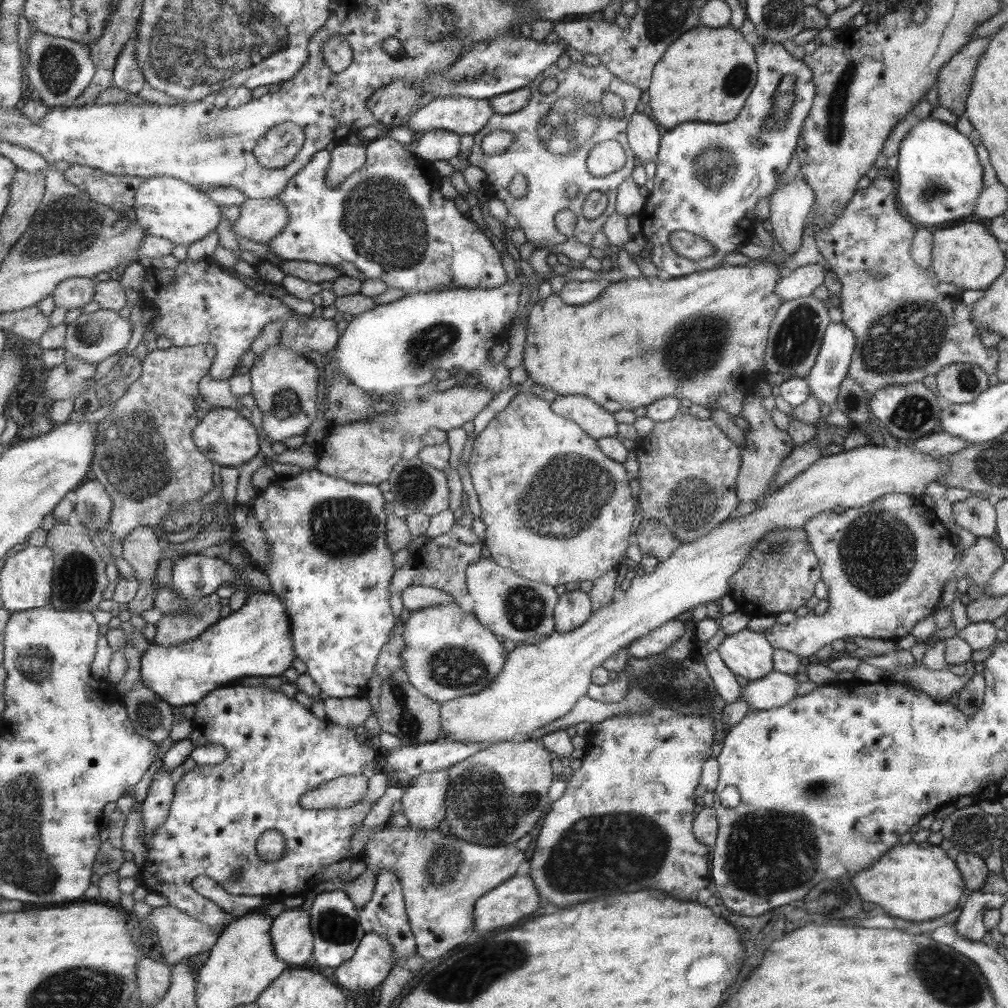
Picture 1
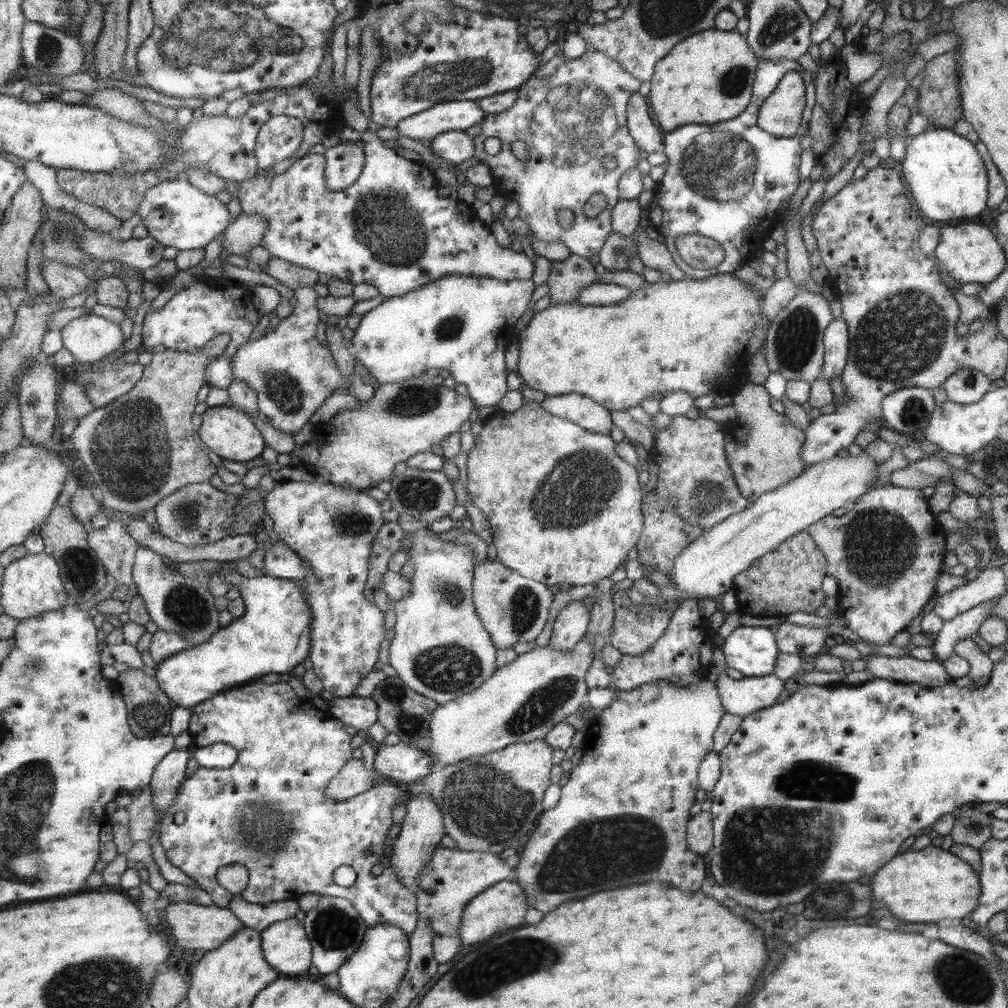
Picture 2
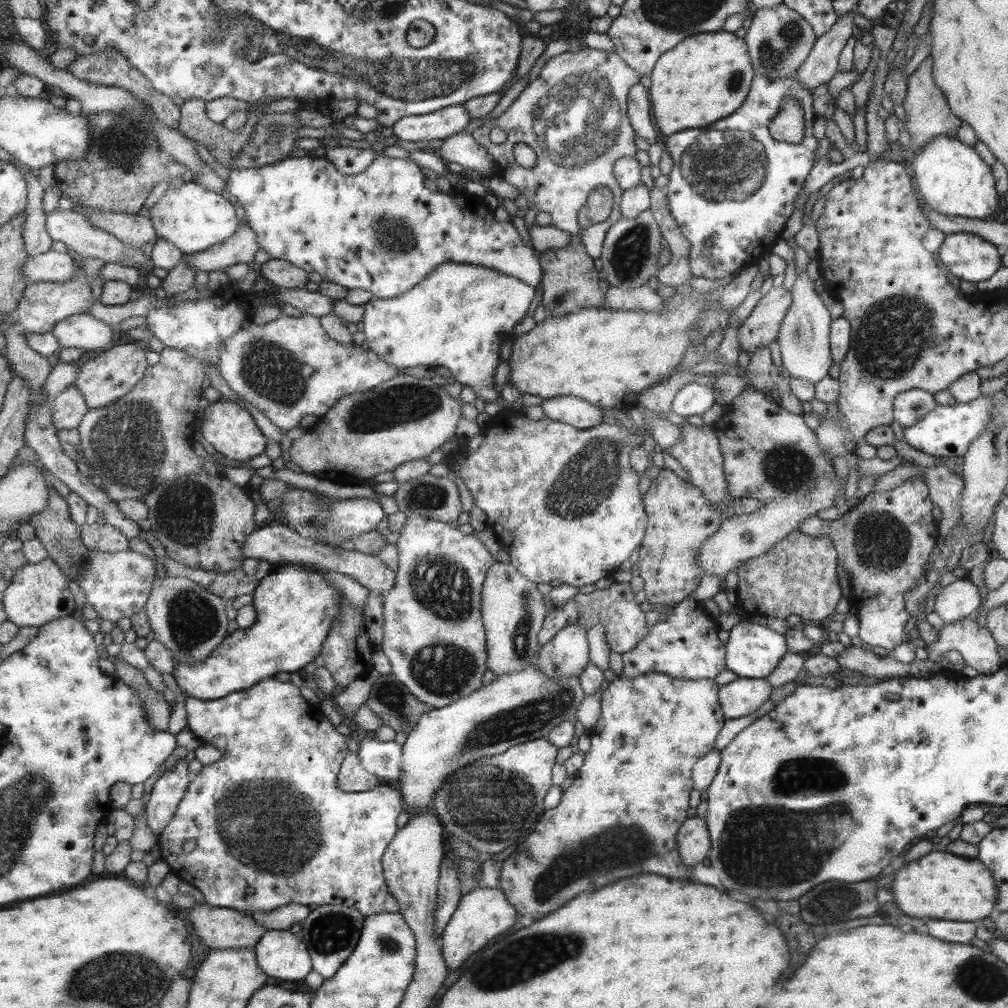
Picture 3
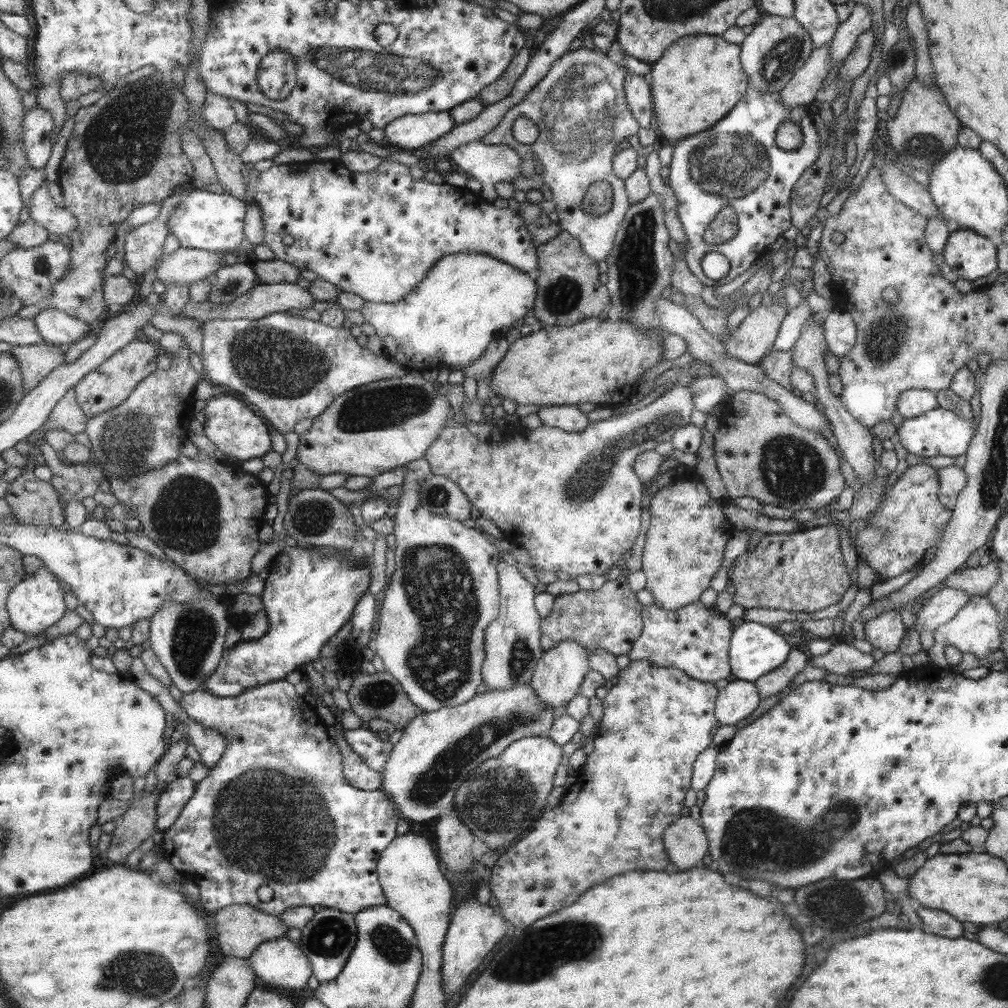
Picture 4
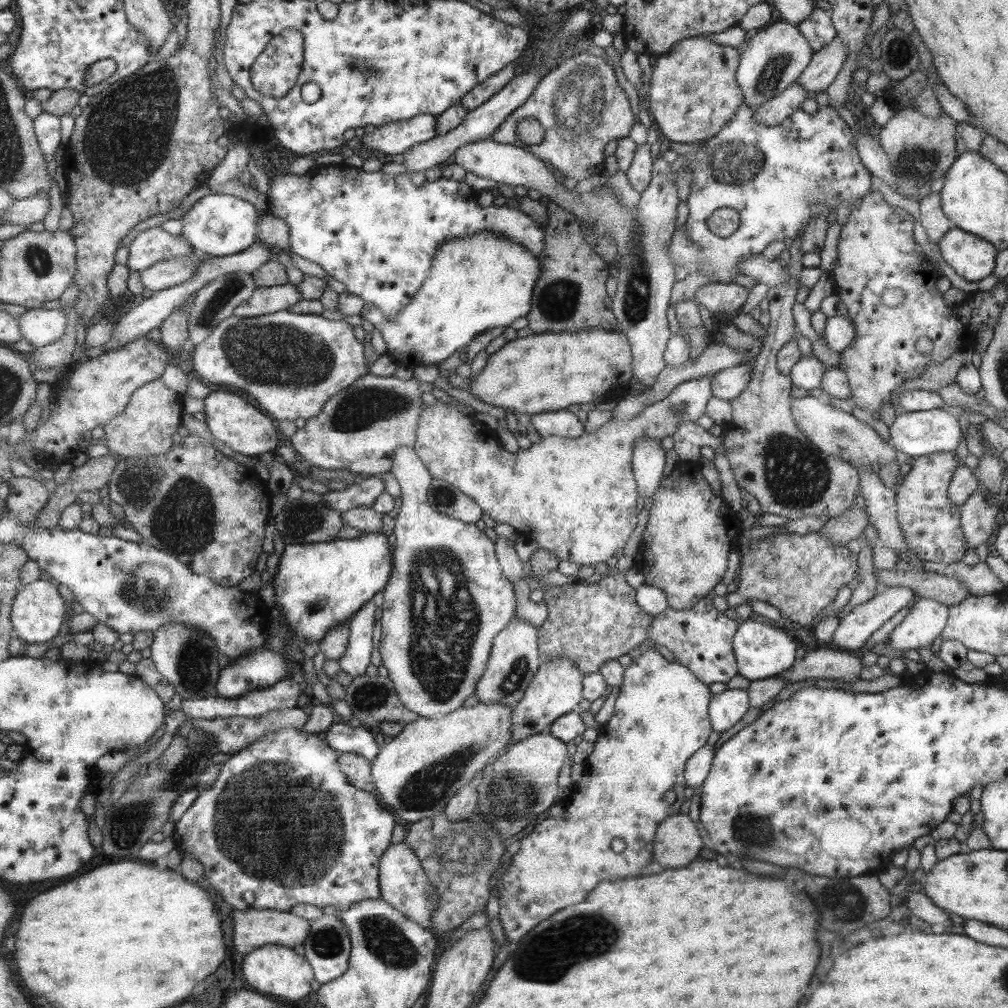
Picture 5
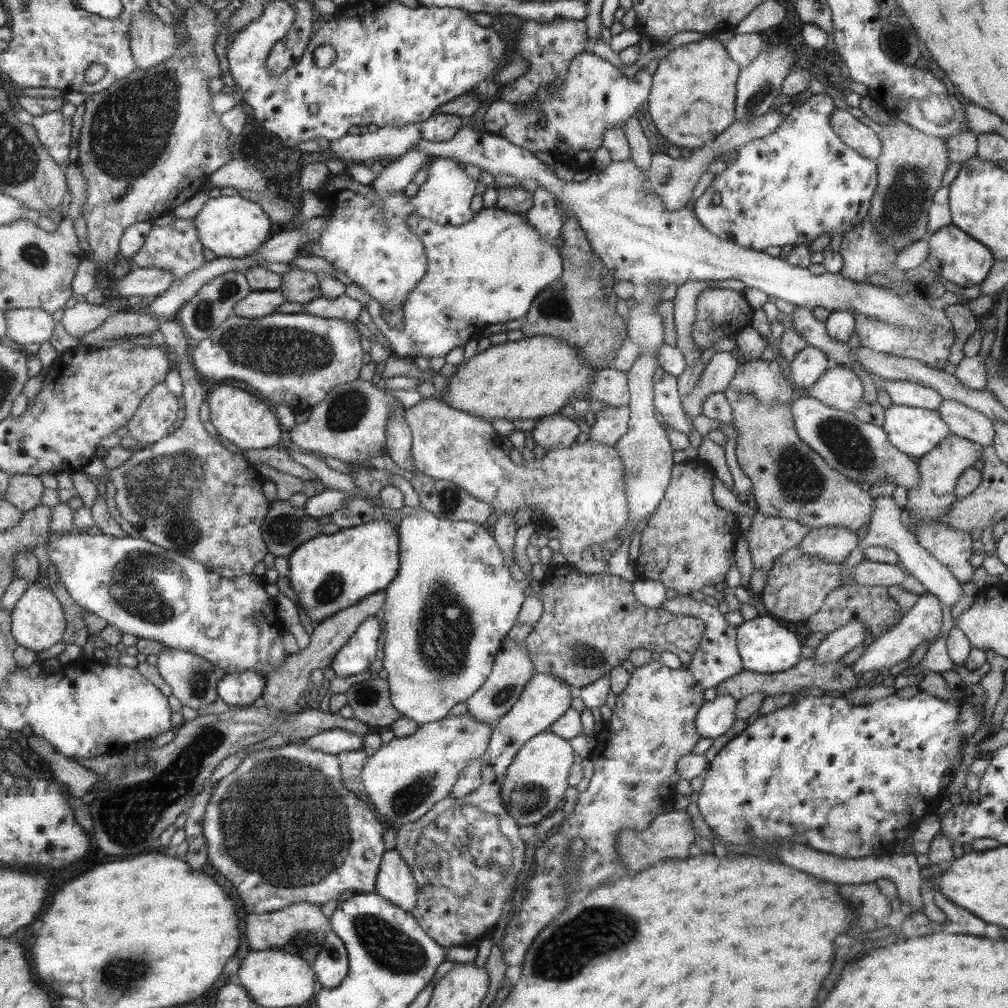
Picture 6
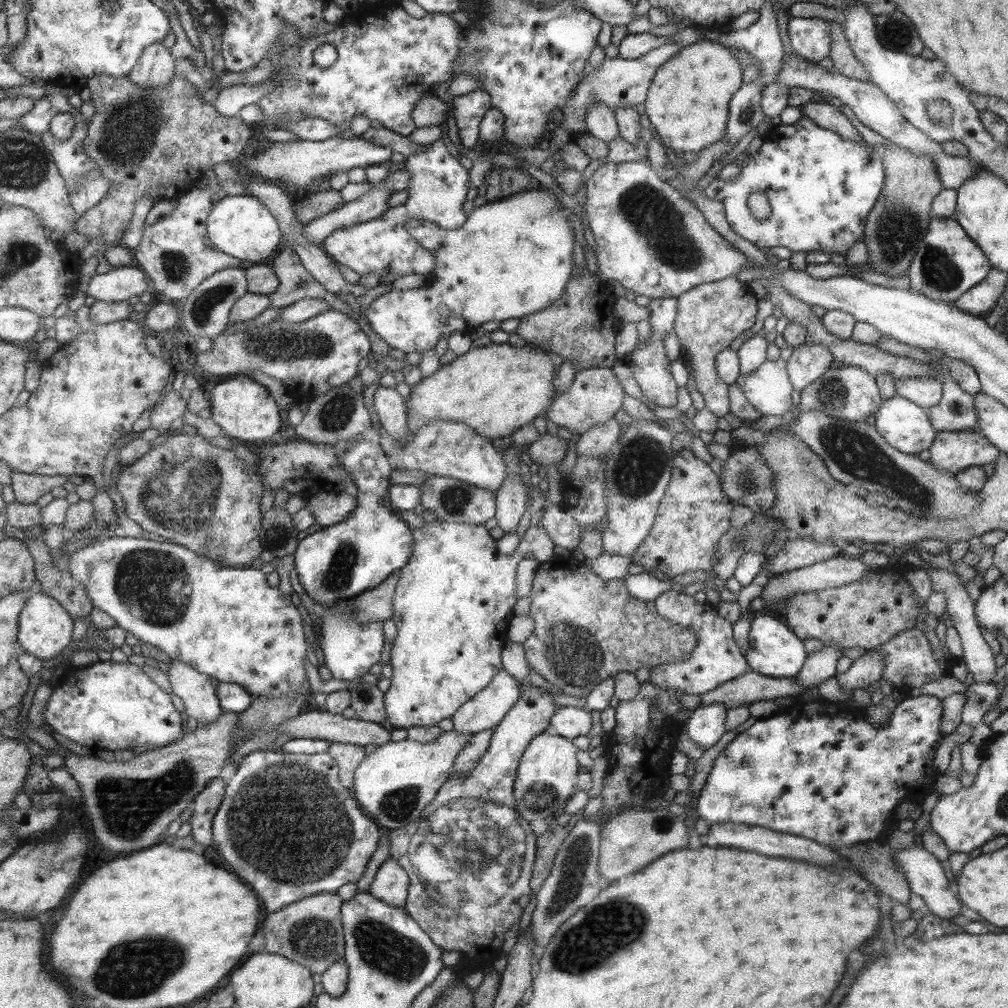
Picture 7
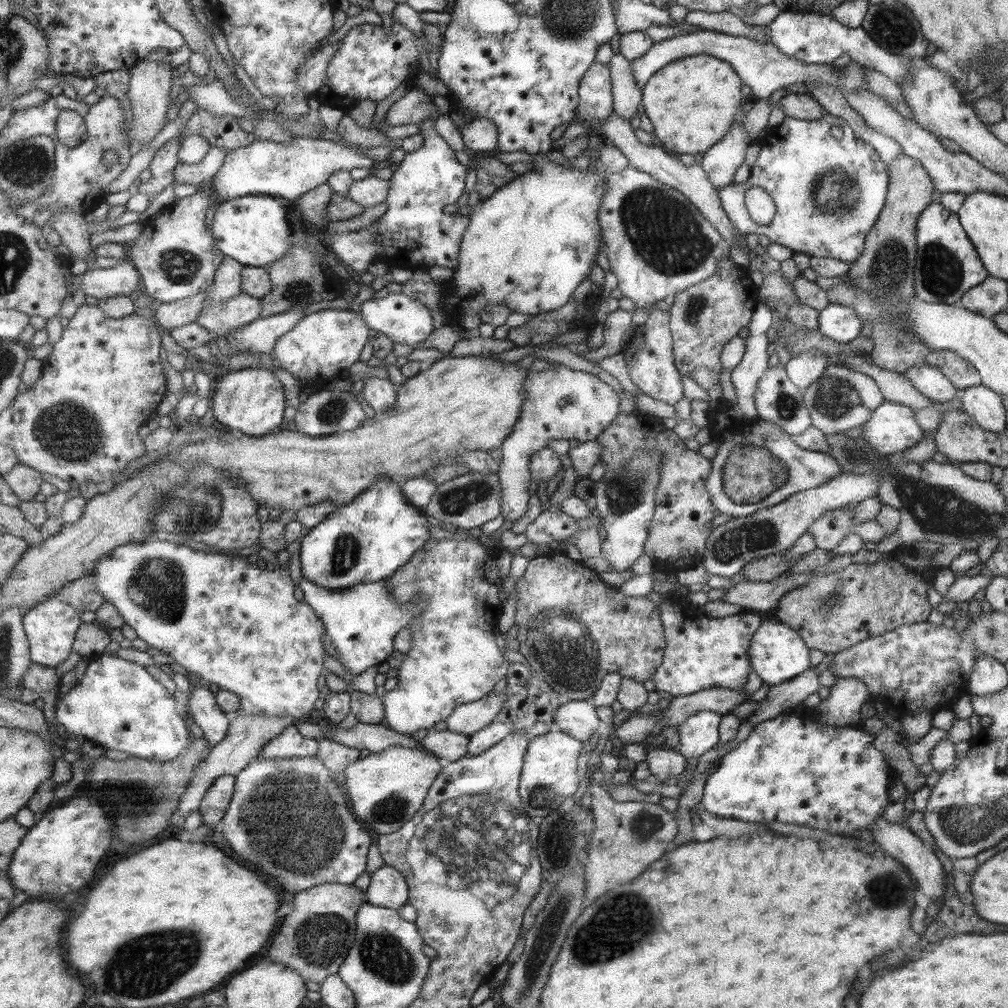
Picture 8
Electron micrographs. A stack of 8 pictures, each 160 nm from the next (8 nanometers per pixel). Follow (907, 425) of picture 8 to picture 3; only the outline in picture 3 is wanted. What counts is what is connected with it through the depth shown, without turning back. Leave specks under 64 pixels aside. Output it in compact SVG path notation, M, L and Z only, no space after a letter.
M979 396L967 403L955 405L937 405L923 419L902 429L903 438L911 448L925 454L956 458L966 454L967 447L988 425L993 410L993 399L990 396Z

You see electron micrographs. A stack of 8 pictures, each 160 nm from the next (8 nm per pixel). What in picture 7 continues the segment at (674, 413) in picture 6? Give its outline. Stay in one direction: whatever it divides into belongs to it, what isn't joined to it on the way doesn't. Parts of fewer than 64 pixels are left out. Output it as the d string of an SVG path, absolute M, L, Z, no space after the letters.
M645 344L623 358L643 396L659 407L676 404L677 389L663 344Z

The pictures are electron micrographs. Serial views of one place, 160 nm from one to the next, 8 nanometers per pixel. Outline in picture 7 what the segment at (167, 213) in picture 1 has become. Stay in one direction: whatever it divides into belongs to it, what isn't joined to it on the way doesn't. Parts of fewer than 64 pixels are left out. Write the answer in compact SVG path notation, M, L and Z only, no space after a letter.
M227 195L215 205L208 220L207 236L213 246L234 256L238 260L252 264L265 264L271 261L283 246L283 231L278 218L253 195Z

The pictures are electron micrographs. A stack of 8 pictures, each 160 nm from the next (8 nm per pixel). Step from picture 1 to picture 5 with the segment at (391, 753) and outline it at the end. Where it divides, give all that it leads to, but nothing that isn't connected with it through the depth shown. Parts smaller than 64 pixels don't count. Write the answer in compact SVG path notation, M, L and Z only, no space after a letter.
M334 721L326 730L326 742L341 753L352 753L373 761L379 754L380 747L373 738L374 730L363 726L351 727L347 722Z

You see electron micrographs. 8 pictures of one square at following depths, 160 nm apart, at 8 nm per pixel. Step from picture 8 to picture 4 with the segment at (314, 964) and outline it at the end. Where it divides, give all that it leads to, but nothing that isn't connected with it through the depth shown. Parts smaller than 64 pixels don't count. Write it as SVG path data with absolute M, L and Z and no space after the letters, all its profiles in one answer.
M231 905L217 910L212 915L215 917L215 931L222 952L224 955L239 958L251 958L260 944L276 938L285 938L290 927L281 917L273 916L251 905Z

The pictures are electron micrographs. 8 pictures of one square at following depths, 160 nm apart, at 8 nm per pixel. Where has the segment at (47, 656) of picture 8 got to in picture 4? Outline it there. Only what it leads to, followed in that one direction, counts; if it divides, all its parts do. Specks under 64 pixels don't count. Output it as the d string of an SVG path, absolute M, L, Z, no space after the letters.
M43 567L37 574L31 574L15 587L8 598L8 611L12 626L29 636L33 634L42 634L48 628L55 626L68 611L65 606L65 590L63 582L60 581L54 572Z

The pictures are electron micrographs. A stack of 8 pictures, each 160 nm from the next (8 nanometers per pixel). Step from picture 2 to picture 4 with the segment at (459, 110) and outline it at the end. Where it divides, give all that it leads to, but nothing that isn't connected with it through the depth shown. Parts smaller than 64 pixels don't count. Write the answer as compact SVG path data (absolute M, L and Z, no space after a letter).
M449 111L405 115L382 128L382 140L392 150L415 150L445 135L453 126Z

